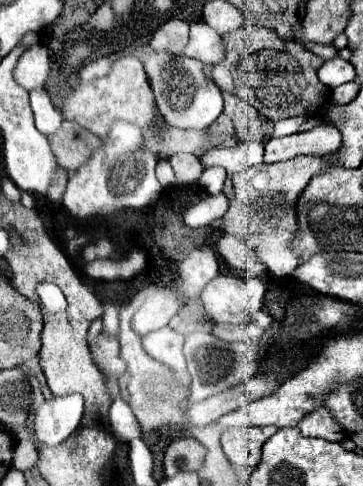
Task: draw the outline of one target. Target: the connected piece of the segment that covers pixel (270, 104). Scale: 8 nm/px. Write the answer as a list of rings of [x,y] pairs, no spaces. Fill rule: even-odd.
[[[242,26],[222,36],[226,58],[212,68],[212,80],[220,90],[240,96],[264,118],[278,122],[284,118],[320,118],[330,90],[318,80],[316,72],[324,64],[320,56],[304,50],[294,40],[284,40],[276,32],[260,26]]]

